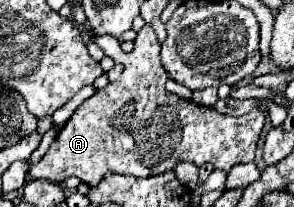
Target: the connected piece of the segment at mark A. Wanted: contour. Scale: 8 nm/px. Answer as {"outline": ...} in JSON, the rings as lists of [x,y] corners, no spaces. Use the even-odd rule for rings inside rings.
{"outline":[[[87,24],[87,28],[105,55],[123,66],[123,72],[121,72],[119,80],[109,82],[103,90],[95,92],[89,100],[85,100],[75,110],[75,114],[61,128],[61,132],[49,146],[47,154],[41,158],[41,162],[31,168],[31,172],[29,172],[31,178],[63,182],[67,176],[77,176],[87,186],[95,186],[95,184],[99,184],[101,176],[105,176],[107,172],[131,174],[135,178],[157,176],[167,170],[173,170],[179,162],[187,162],[187,160],[195,162],[197,166],[203,166],[209,162],[217,170],[229,172],[235,164],[255,160],[257,140],[259,140],[259,134],[261,134],[261,128],[265,122],[265,114],[261,110],[255,108],[243,116],[225,116],[225,114],[215,112],[215,108],[207,108],[193,100],[183,100],[183,98],[167,92],[165,82],[169,80],[169,76],[161,66],[161,58],[159,58],[161,44],[159,44],[157,34],[151,24],[145,24],[143,30],[138,32],[135,48],[131,52],[123,52],[120,42],[116,38],[97,36],[89,24]]]}

